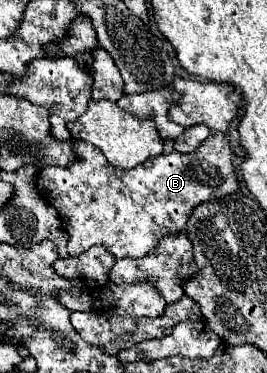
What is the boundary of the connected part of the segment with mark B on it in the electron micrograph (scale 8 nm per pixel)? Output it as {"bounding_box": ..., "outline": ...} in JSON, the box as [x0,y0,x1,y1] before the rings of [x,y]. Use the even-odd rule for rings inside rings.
{"bounding_box":[37,133,237,259],"outline":[[[213,133],[213,135],[209,135],[207,141],[203,141],[203,145],[199,145],[199,149],[195,149],[195,153],[187,153],[187,155],[185,155],[185,153],[173,151],[173,153],[169,153],[169,155],[153,157],[153,161],[147,161],[147,163],[143,163],[143,165],[139,165],[139,167],[135,167],[135,169],[129,169],[129,171],[111,167],[111,165],[105,161],[103,153],[101,153],[95,145],[91,145],[91,143],[73,141],[73,151],[77,153],[77,155],[75,155],[75,163],[71,163],[69,167],[49,165],[49,167],[45,167],[45,169],[39,173],[39,177],[37,177],[37,189],[39,189],[41,197],[43,197],[49,205],[53,205],[53,207],[57,209],[59,219],[61,219],[65,231],[69,233],[69,245],[67,245],[67,249],[69,249],[69,255],[71,255],[71,257],[79,257],[79,253],[85,253],[87,249],[91,249],[91,247],[95,247],[95,245],[103,245],[103,247],[105,247],[113,257],[117,257],[117,259],[119,259],[119,257],[145,257],[147,253],[151,253],[151,249],[155,249],[157,241],[161,241],[163,237],[169,237],[169,235],[175,235],[175,233],[181,233],[181,231],[183,231],[183,227],[185,227],[185,223],[187,223],[187,217],[191,215],[191,211],[193,211],[195,205],[205,203],[205,201],[213,201],[213,199],[219,199],[219,197],[223,197],[223,195],[229,195],[229,193],[235,193],[235,191],[237,191],[237,177],[235,177],[235,167],[233,167],[233,161],[231,161],[233,151],[231,151],[229,143],[225,141],[225,135],[223,135],[223,133]]]}

